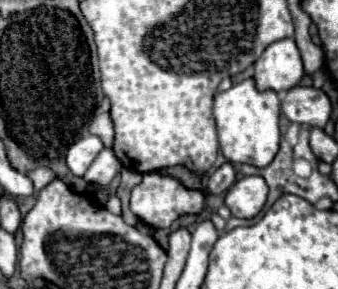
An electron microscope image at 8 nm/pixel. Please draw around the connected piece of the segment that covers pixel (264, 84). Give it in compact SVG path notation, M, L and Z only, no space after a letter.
M284 38L270 44L254 64L254 82L258 90L290 90L304 76L302 58L294 38Z

